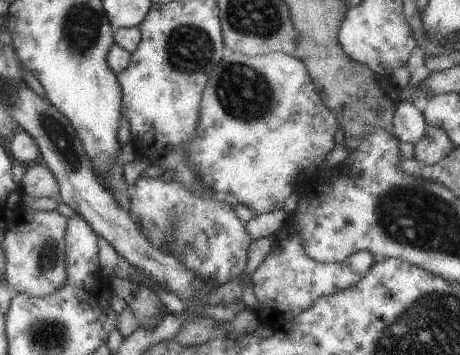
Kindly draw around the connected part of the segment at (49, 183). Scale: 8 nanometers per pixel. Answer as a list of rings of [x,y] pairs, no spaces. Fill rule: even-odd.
[[[41,161],[28,166],[25,175],[21,178],[21,193],[32,198],[59,197],[58,179],[53,172]]]

